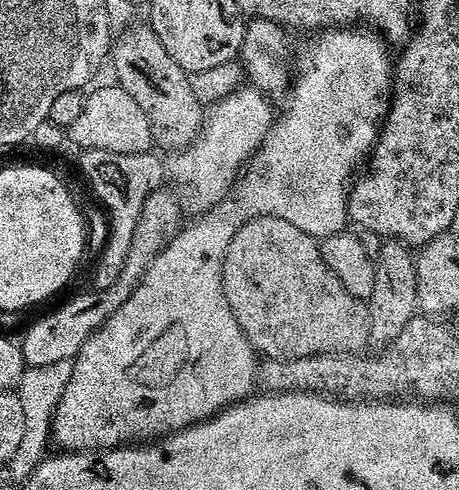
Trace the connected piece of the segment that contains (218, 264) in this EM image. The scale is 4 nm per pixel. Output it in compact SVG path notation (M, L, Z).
M352 27L335 28L322 31L314 36L317 37L306 46L305 53L302 56L300 53L296 57L296 80L292 85L291 95L288 97L288 100L290 99L289 109L286 110L285 117L282 120L280 117L274 123L273 129L271 129L269 136L265 140L265 145L258 150L256 156L249 161L244 171L238 175L231 189L231 198L226 198L215 205L214 208L208 209L207 214L202 215L205 217L194 228L186 227L184 231L169 241L166 248L157 255L157 261L149 267L149 273L145 275L144 281L135 290L135 294L131 294L127 306L123 306L123 310L119 310L114 314L105 323L105 326L90 338L87 346L83 346L83 350L78 354L71 382L67 385L67 392L63 395L63 400L59 404L57 416L53 422L52 443L61 447L58 449L64 450L66 453L92 452L94 450L112 450L122 446L133 446L138 442L157 442L162 438L168 438L178 432L183 432L187 428L193 428L196 424L203 424L206 420L213 419L214 416L221 415L225 409L232 408L234 404L240 404L241 401L250 399L258 391L258 376L262 361L259 359L257 349L254 348L252 341L249 340L231 310L231 306L225 297L225 287L221 281L229 244L235 238L235 234L239 234L239 230L243 230L245 224L250 224L252 220L258 220L260 216L283 218L287 222L291 222L291 226L299 226L299 230L303 230L303 234L313 237L318 242L323 242L327 238L346 231L351 224L349 214L351 185L358 173L362 171L361 163L364 160L366 163L372 157L373 149L377 147L377 141L380 140L382 129L387 121L387 102L385 106L385 99L388 96L390 99L395 88L395 64L392 59L389 61L390 45L376 31L354 30Z

